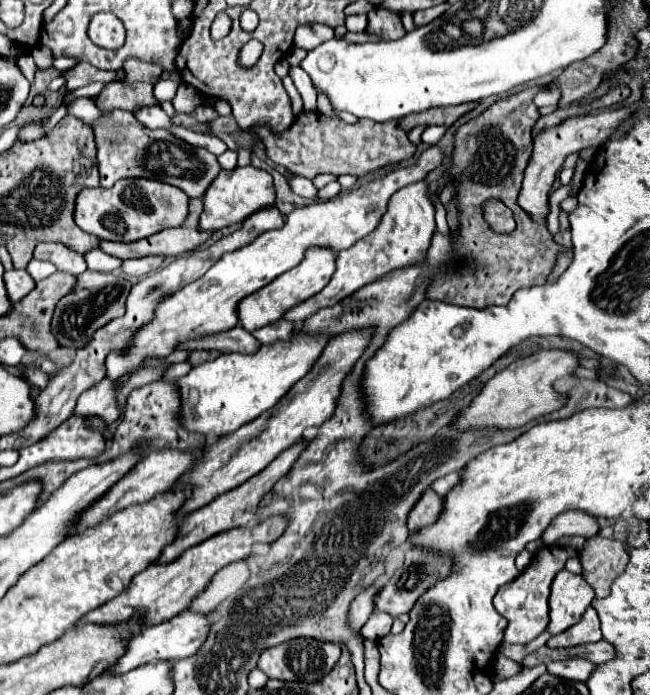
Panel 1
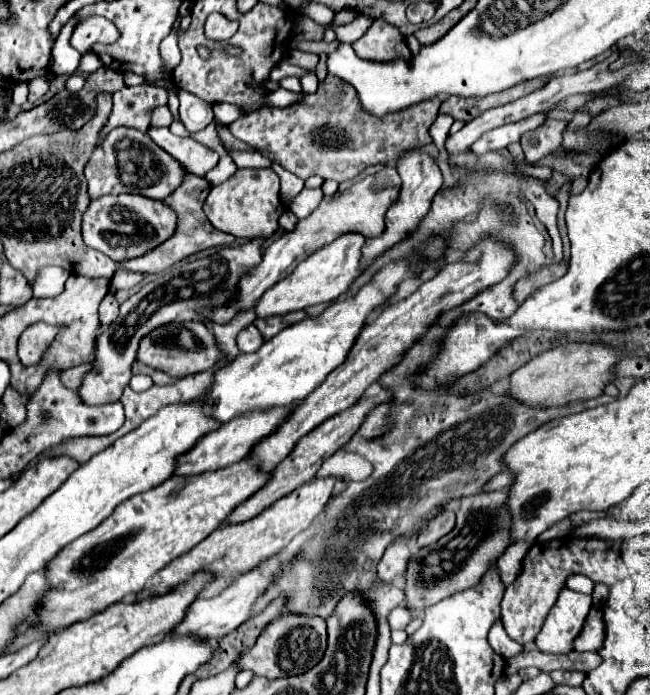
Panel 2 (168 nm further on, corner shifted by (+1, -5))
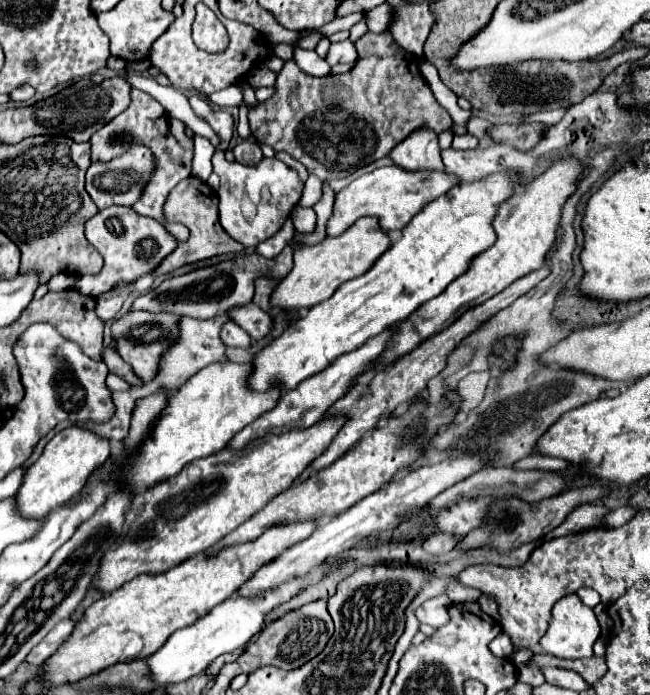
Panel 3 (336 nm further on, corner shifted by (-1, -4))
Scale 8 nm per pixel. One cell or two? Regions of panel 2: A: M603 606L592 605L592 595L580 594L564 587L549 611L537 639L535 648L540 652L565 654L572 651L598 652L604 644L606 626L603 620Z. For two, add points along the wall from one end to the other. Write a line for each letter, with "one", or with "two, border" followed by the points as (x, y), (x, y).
A: two, border (592, 605), (581, 631), (573, 642), (574, 650)

